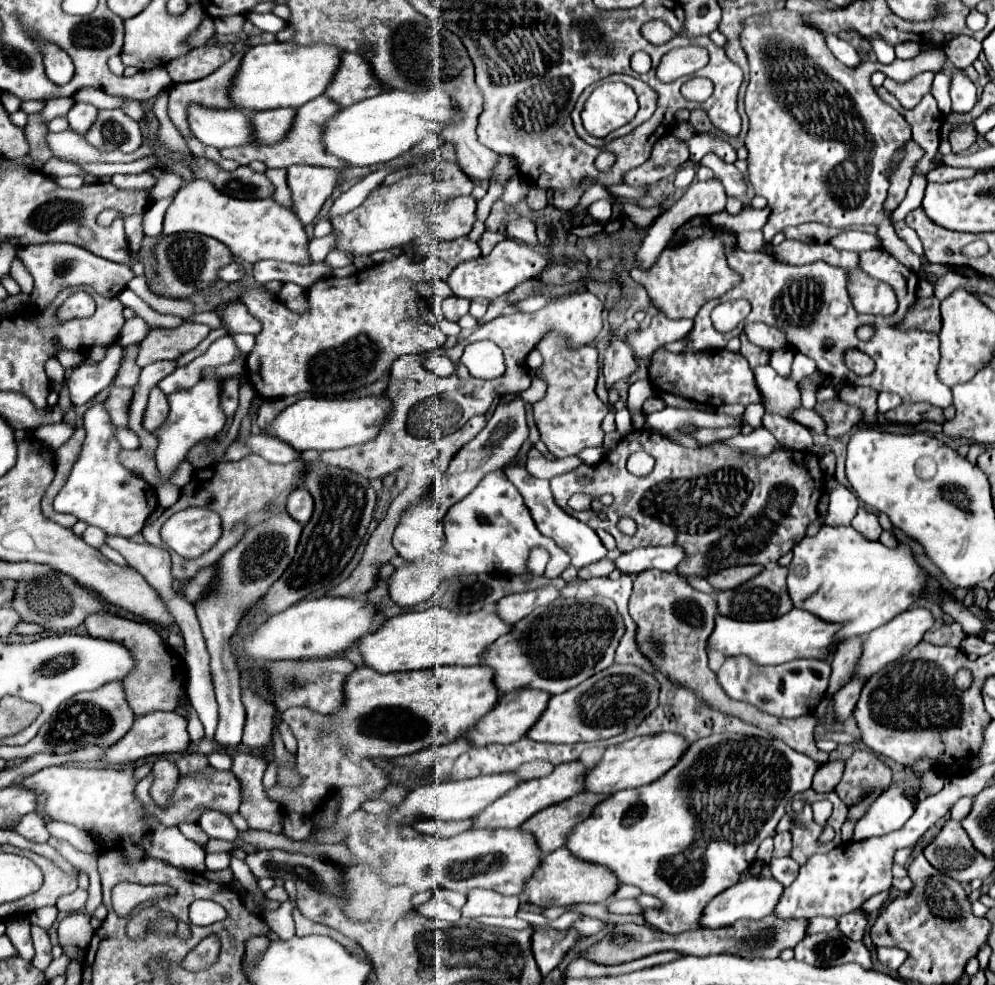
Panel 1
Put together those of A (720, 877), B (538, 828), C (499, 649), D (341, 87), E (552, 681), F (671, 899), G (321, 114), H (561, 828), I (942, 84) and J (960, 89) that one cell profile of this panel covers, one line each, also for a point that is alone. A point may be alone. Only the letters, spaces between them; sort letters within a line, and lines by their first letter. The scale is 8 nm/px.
A F
B H
C E
D
G
I
J

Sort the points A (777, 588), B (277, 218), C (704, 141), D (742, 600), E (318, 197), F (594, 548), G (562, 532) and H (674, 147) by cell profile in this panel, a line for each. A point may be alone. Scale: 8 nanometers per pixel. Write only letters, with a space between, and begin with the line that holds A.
A D
B
C
E
F G
H

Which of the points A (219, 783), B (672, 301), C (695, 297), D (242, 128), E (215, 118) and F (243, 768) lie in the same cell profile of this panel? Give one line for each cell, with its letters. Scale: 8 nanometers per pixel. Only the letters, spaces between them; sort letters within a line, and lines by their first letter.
A
B C
D E
F

